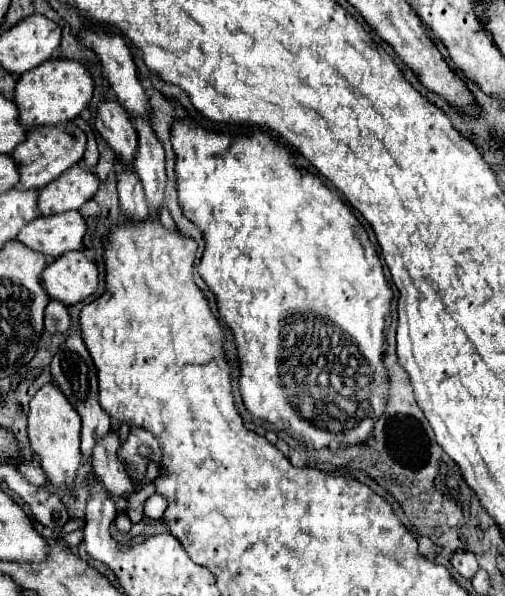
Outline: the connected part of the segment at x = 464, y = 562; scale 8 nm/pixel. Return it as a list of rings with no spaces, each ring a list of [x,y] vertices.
[[[456,553],[454,557],[452,557],[452,565],[454,565],[454,569],[462,575],[462,577],[466,577],[466,579],[472,579],[474,575],[476,575],[476,571],[478,571],[478,561],[476,561],[476,557],[472,555],[472,553]]]

